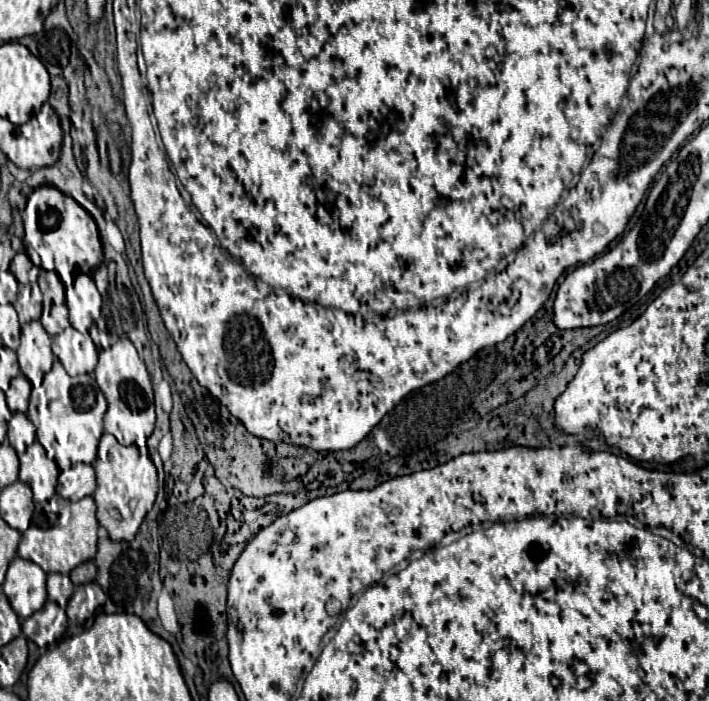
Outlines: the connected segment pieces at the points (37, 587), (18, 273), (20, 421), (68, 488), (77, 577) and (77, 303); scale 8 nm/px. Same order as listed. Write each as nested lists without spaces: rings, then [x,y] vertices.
[[[16,556],[10,562],[2,588],[14,612],[20,618],[28,618],[46,602],[46,572],[38,564]]]
[[[16,254],[10,268],[12,268],[12,274],[16,276],[16,280],[18,280],[22,286],[26,286],[26,284],[28,284],[28,270],[32,268],[30,258],[28,258],[26,254]]]
[[[17,412],[8,422],[7,438],[18,455],[36,440],[36,428],[28,419],[26,413]]]
[[[76,464],[58,476],[56,492],[66,500],[82,500],[92,496],[96,490],[96,476],[90,464]]]
[[[86,560],[82,562],[78,568],[74,568],[70,572],[70,580],[74,584],[88,584],[88,582],[94,582],[96,580],[96,564],[92,560]]]
[[[94,288],[92,296],[72,296],[76,300],[68,300],[68,308],[70,308],[70,324],[80,330],[80,332],[88,332],[88,328],[94,324],[94,320],[100,316],[100,306],[102,306],[102,298],[98,294],[98,290]]]

